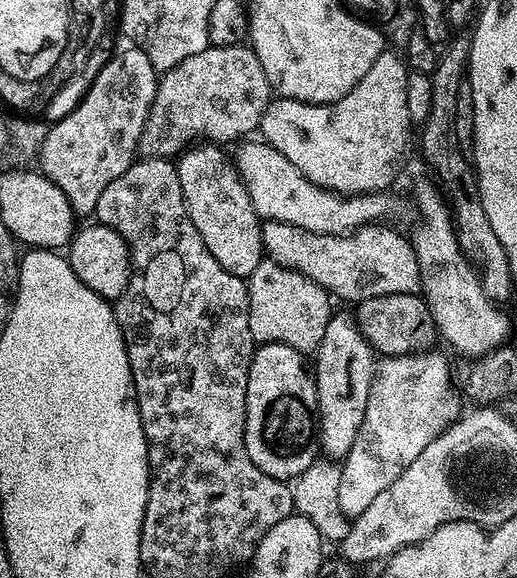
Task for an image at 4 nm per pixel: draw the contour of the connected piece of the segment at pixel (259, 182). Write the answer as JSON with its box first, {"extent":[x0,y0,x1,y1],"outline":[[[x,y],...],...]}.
{"extent":[235,139,390,235],"outline":[[[253,139],[242,140],[236,146],[238,149],[237,157],[235,153],[235,164],[237,174],[241,176],[241,182],[245,184],[246,191],[251,195],[257,216],[265,221],[278,221],[295,227],[303,227],[303,231],[315,231],[319,235],[343,235],[344,233],[353,233],[356,229],[362,229],[364,225],[380,222],[388,215],[388,196],[390,195],[388,192],[359,193],[356,195],[333,193],[330,189],[324,189],[311,183],[311,179],[307,179],[297,170],[295,163],[291,163],[279,151],[275,151],[275,147],[271,147],[264,140],[249,140]]]}

